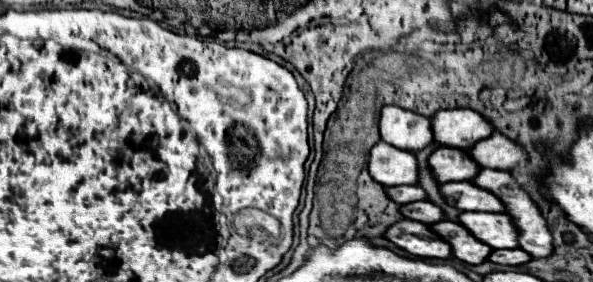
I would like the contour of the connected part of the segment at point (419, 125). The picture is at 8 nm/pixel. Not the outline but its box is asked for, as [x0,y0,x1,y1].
[380,105,432,151]

